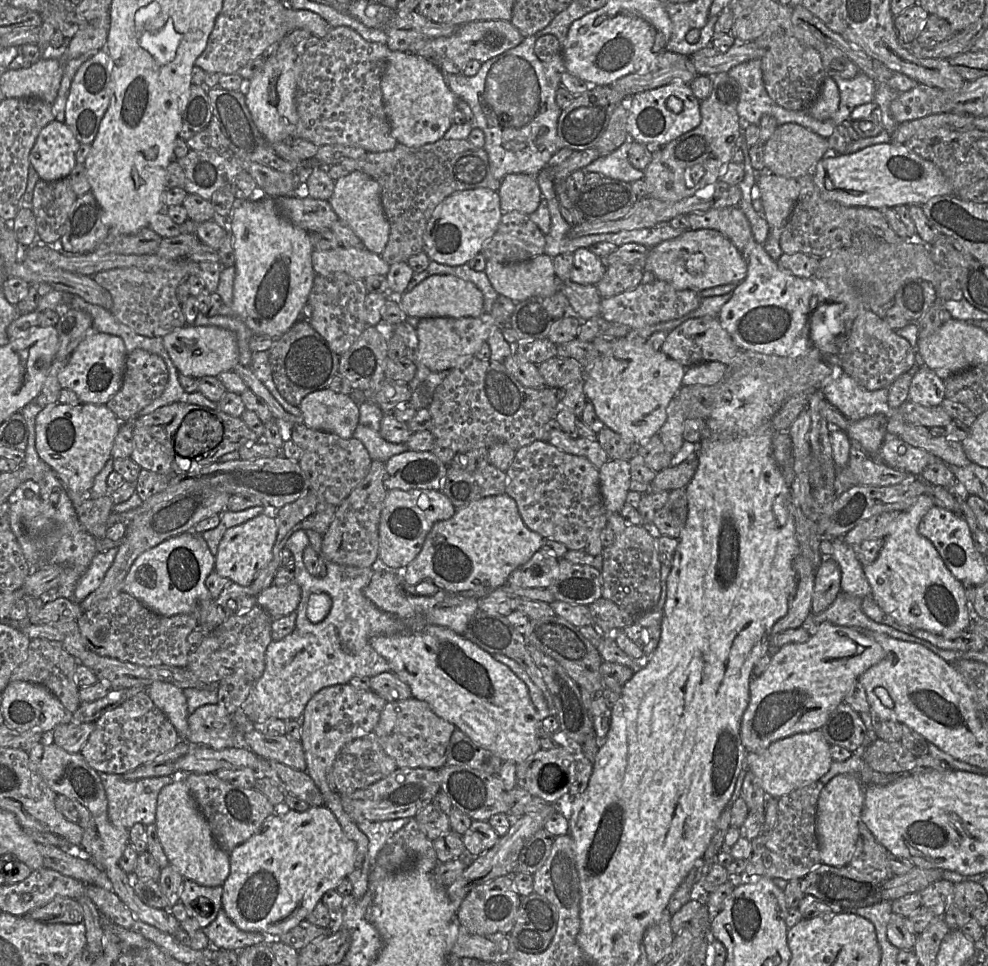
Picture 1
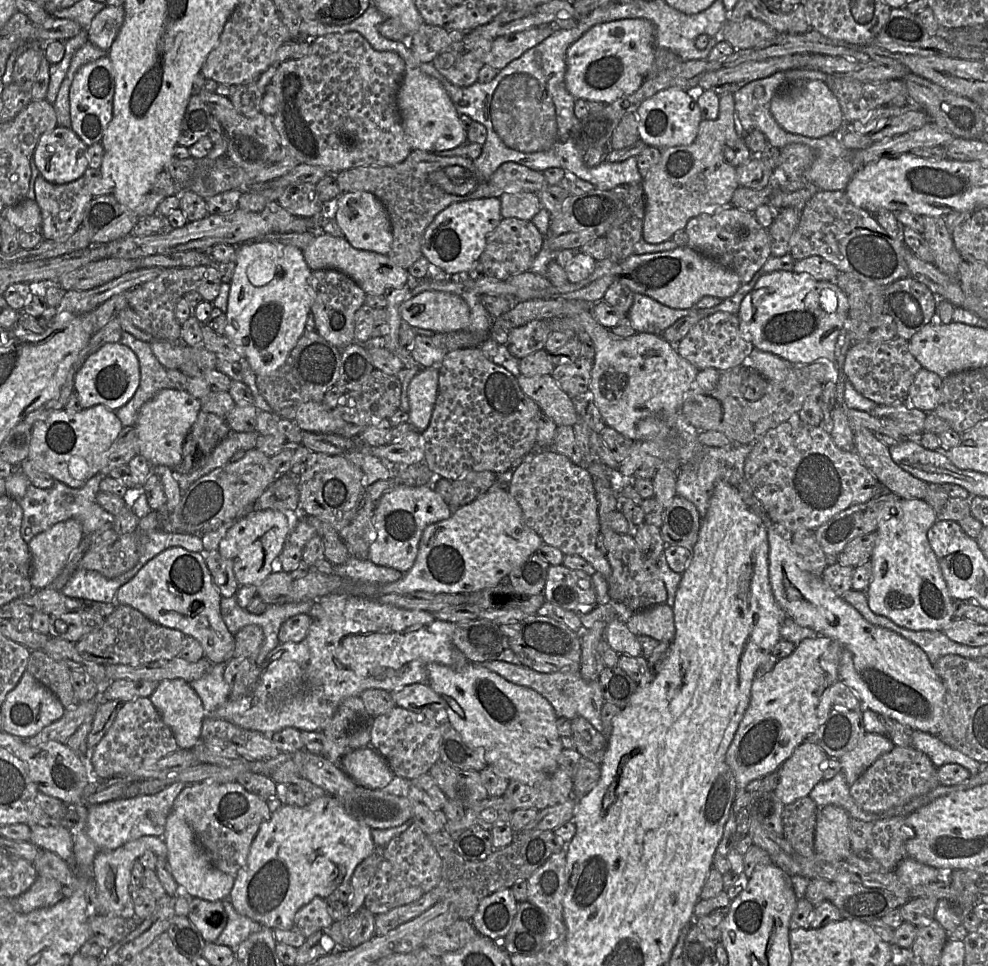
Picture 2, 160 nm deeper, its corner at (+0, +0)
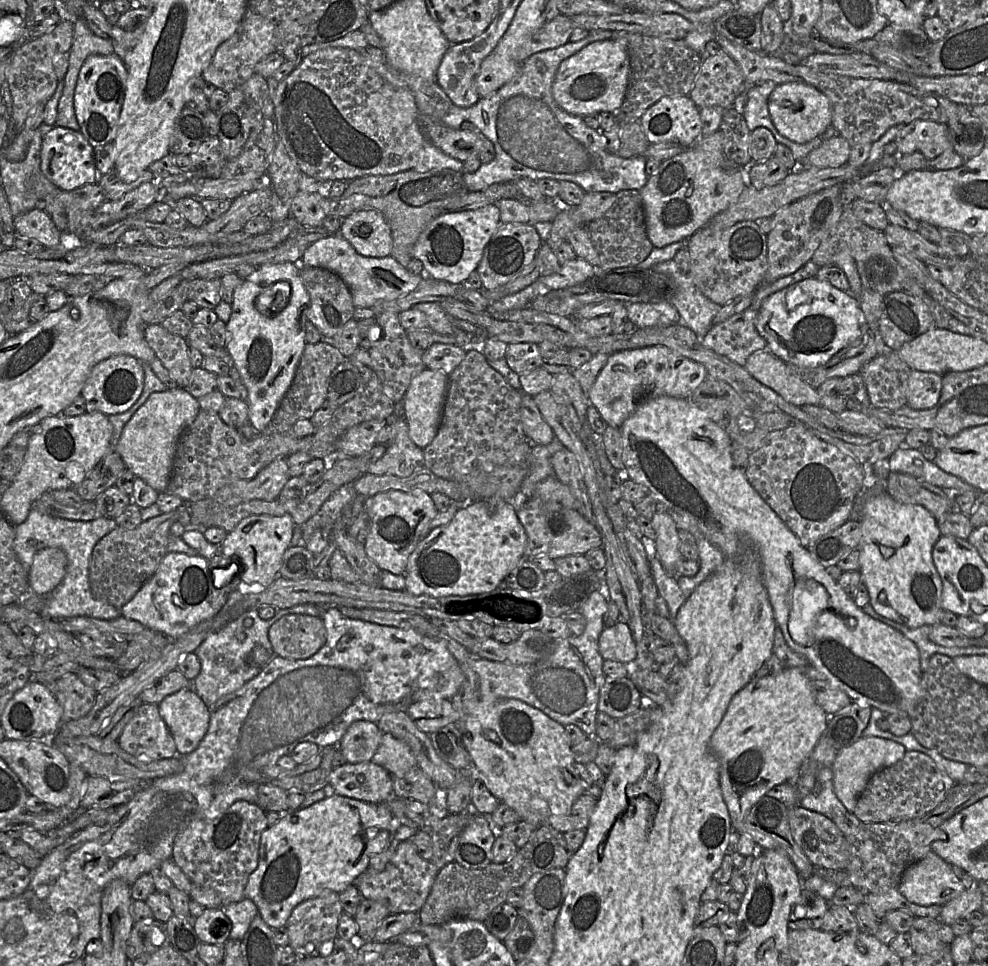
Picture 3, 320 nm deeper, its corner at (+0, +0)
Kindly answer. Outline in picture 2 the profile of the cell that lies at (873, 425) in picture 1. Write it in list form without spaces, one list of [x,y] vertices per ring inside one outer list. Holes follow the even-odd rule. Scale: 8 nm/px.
[[[853,433],[854,451],[868,472],[900,499],[924,499],[928,485],[904,471],[890,456],[889,447],[876,438]]]

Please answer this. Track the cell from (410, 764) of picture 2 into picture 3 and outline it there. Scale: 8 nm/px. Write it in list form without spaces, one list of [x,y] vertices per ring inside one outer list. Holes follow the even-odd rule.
[[[383,733],[380,745],[371,761],[397,777],[404,776],[417,766],[410,747],[390,733]]]

